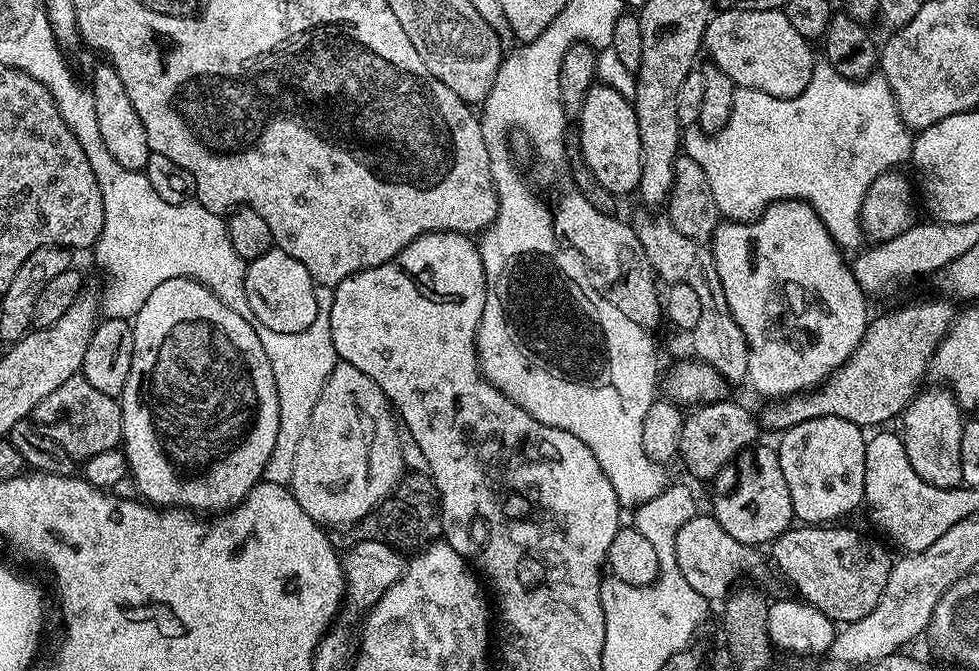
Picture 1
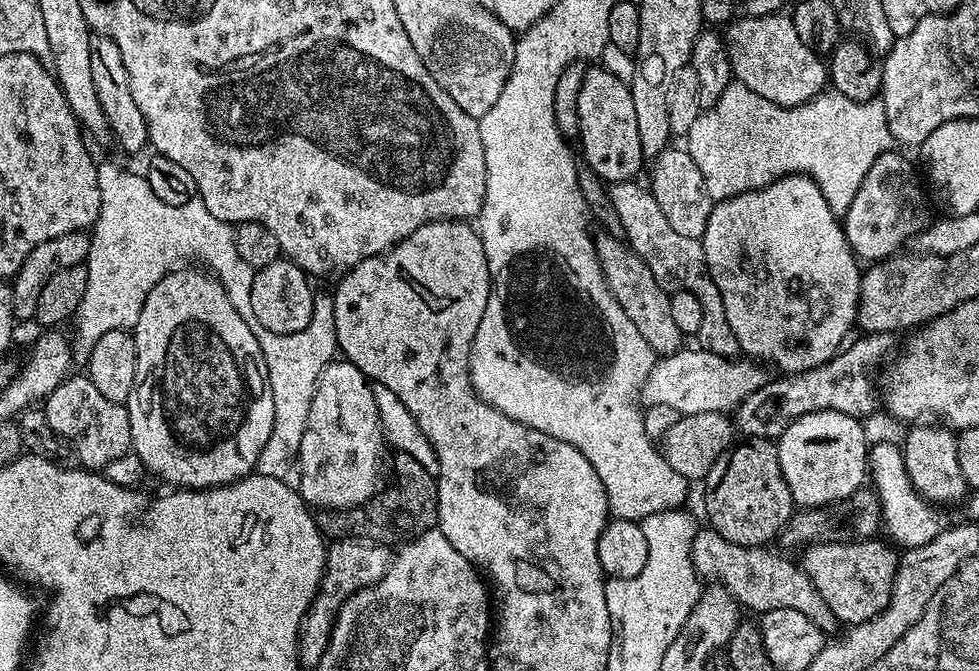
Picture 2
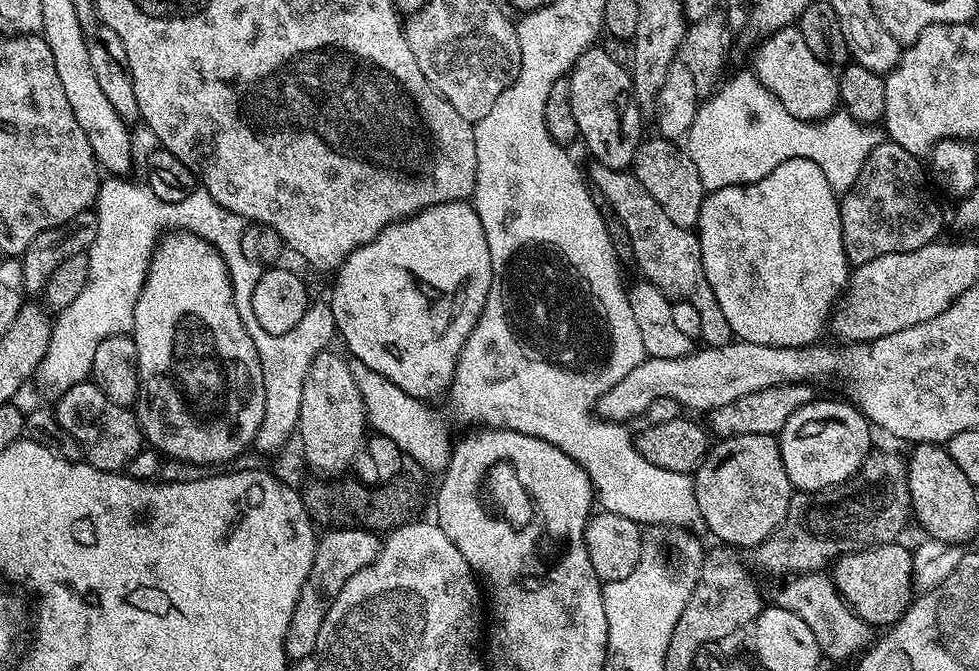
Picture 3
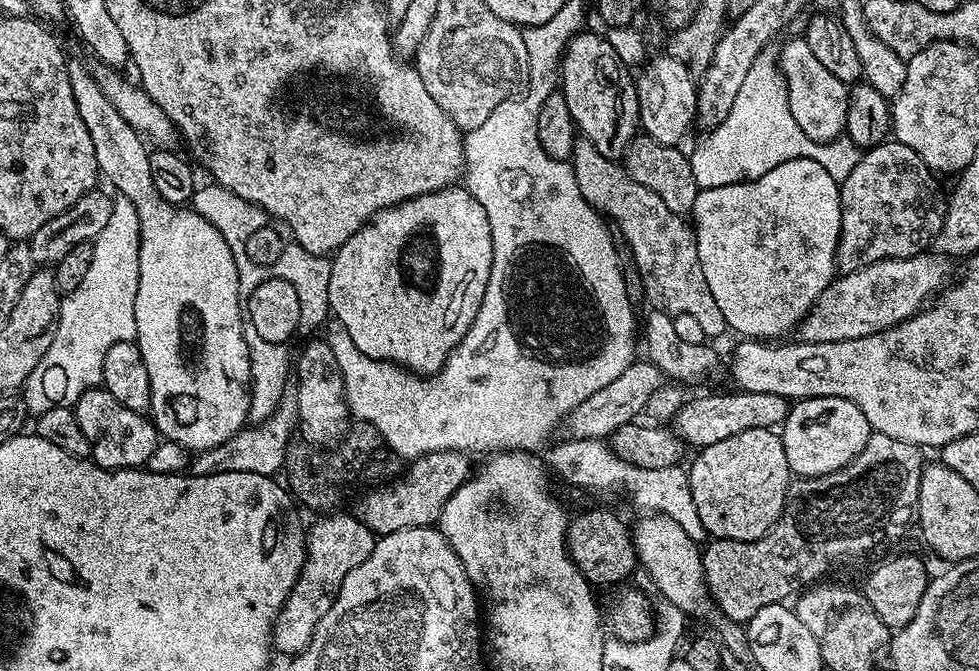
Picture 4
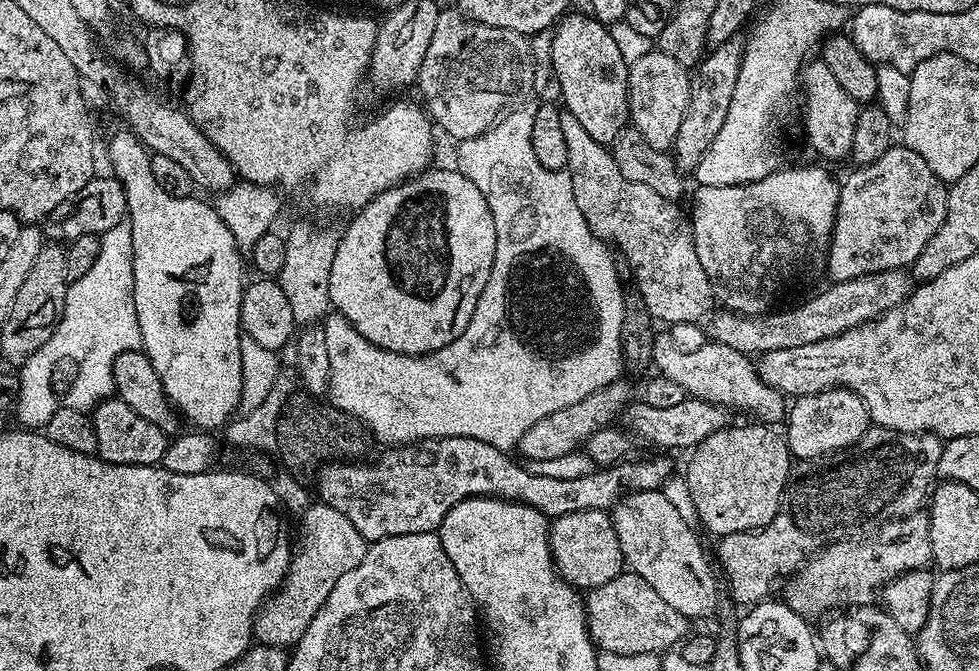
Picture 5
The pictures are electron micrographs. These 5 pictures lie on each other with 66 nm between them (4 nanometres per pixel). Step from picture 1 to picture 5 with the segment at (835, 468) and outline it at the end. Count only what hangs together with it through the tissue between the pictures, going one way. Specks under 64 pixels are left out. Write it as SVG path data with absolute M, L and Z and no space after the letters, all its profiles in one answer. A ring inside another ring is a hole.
M828 388L825 392L798 396L786 412L788 451L797 461L816 460L849 448L870 427L868 411L849 388Z

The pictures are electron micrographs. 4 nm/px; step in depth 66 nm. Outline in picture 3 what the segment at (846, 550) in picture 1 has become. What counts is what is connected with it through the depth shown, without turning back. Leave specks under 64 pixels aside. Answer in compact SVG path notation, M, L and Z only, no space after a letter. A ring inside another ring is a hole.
M900 543L876 544L872 548L863 548L860 552L848 552L831 565L830 575L832 581L836 583L836 589L848 605L870 626L876 626L876 624L891 626L895 624L896 621L902 619L908 610L908 605L914 599L912 552L906 545Z

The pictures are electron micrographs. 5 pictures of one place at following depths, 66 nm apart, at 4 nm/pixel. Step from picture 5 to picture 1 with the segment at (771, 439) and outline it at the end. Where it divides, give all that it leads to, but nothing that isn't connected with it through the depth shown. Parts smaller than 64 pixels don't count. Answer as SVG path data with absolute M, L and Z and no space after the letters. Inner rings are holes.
M762 442L744 448L733 457L723 470L711 481L711 515L734 538L753 546L771 545L773 540L793 527L794 517L790 502L790 486L782 475L780 453L775 447L767 448Z

